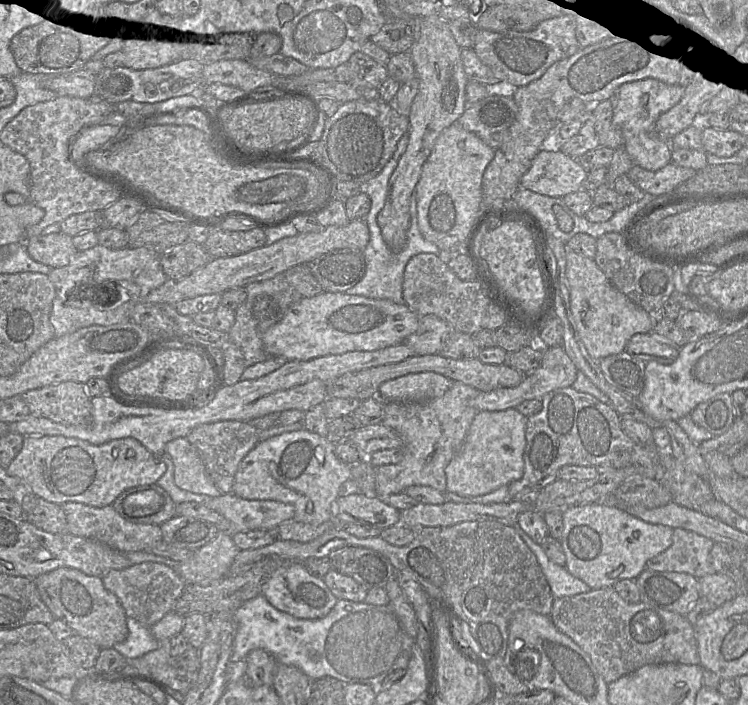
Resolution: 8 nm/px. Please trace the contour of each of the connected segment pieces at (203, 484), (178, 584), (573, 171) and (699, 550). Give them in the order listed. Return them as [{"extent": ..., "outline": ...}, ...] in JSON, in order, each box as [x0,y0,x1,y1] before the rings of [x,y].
[{"extent":[165,438,221,497],"outline":[[[176,438],[165,445],[174,465],[174,482],[182,490],[218,497],[221,492],[209,477],[198,450],[185,438]]]},{"extent":[102,562,185,628],"outline":[[[157,562],[133,564],[122,570],[110,570],[102,576],[104,587],[120,601],[127,617],[151,628],[173,610],[185,582],[171,567]]]},{"extent":[520,136,588,198],"outline":[[[548,136],[530,168],[520,179],[520,187],[536,193],[563,198],[583,189],[588,171],[578,161],[559,149]]]},{"extent":[646,528,715,579],"outline":[[[682,528],[673,529],[672,538],[671,546],[647,561],[646,569],[688,573],[697,579],[715,572],[710,562],[712,539]]]}]

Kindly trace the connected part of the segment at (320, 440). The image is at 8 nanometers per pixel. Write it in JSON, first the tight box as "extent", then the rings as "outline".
{"extent":[232,429,351,525],"outline":[[[306,429],[286,432],[276,436],[273,436],[267,440],[258,442],[244,457],[240,463],[238,470],[234,477],[234,483],[232,487],[232,493],[240,498],[246,500],[273,500],[286,504],[291,504],[295,508],[295,514],[293,519],[298,522],[307,524],[318,525],[334,518],[334,505],[336,500],[340,496],[340,487],[351,477],[351,466],[341,462],[335,455],[334,452],[335,444],[329,439],[322,437],[316,433],[307,431]]]}

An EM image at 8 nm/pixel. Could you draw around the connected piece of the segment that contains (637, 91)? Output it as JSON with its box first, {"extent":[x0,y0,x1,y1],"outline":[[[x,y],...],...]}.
{"extent":[613,78,684,171],"outline":[[[653,78],[622,84],[613,96],[613,122],[620,129],[623,136],[623,146],[634,165],[649,171],[657,171],[671,159],[669,141],[656,136],[655,123],[659,116],[682,98],[684,88],[678,84],[669,85]]]}

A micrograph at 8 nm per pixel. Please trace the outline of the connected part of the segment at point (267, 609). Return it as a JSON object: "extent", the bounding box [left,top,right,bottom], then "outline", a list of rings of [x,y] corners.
{"extent":[230,594,415,686],"outline":[[[259,594],[244,602],[233,614],[236,632],[230,656],[231,662],[245,660],[250,651],[262,649],[272,655],[277,663],[294,666],[311,680],[332,677],[344,683],[374,686],[389,674],[408,667],[415,642],[406,633],[395,611],[389,604],[378,606],[366,602],[338,600],[334,608],[325,617],[305,620],[277,610],[262,594]]]}

